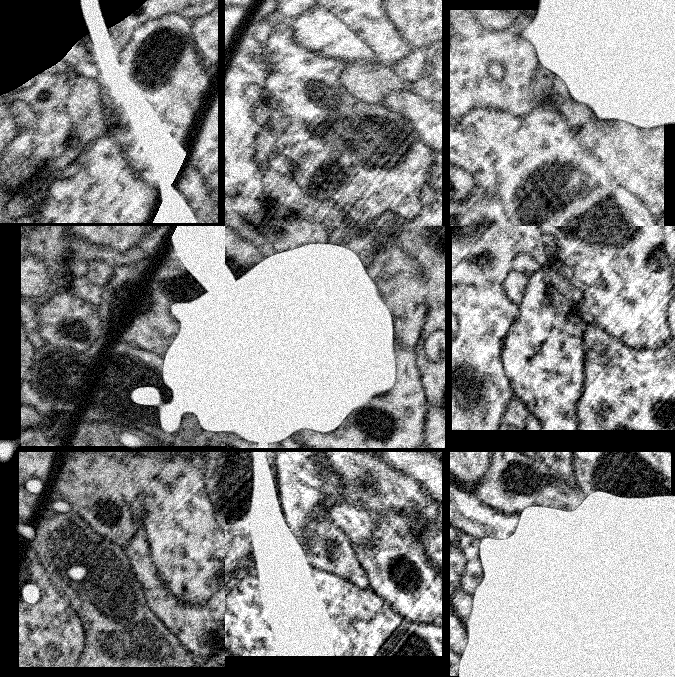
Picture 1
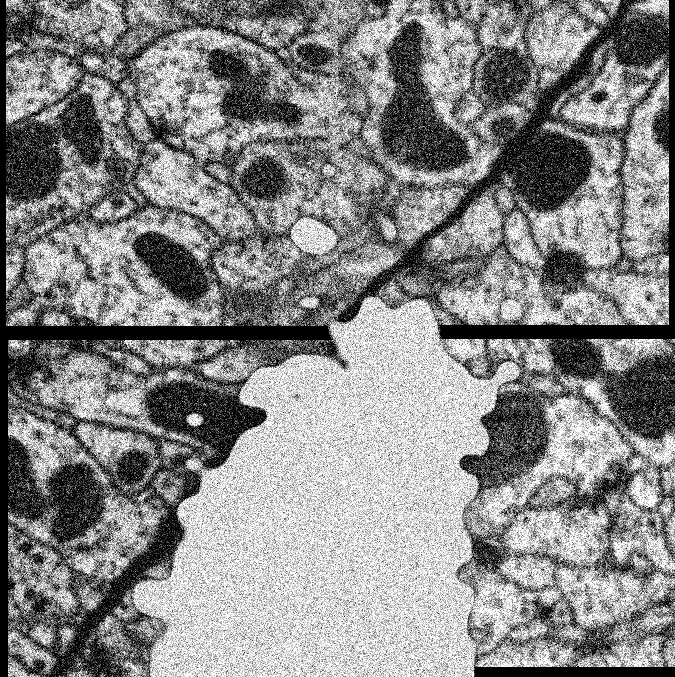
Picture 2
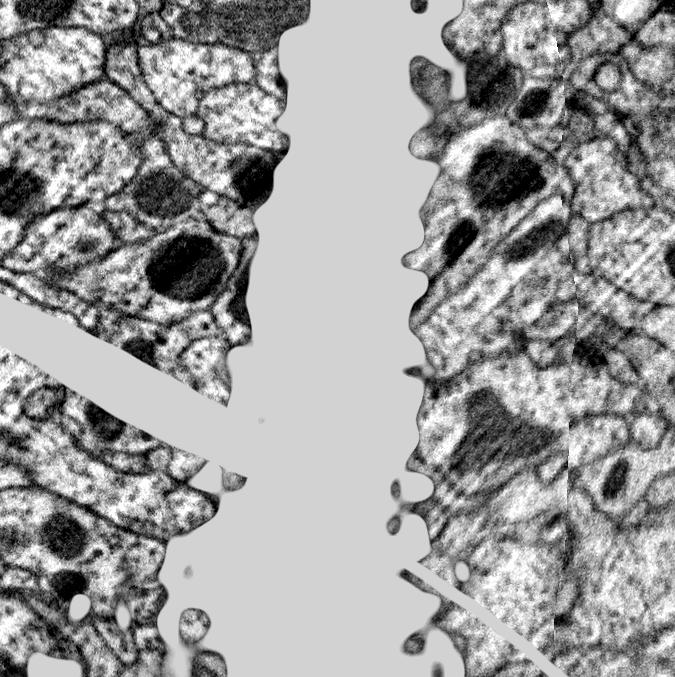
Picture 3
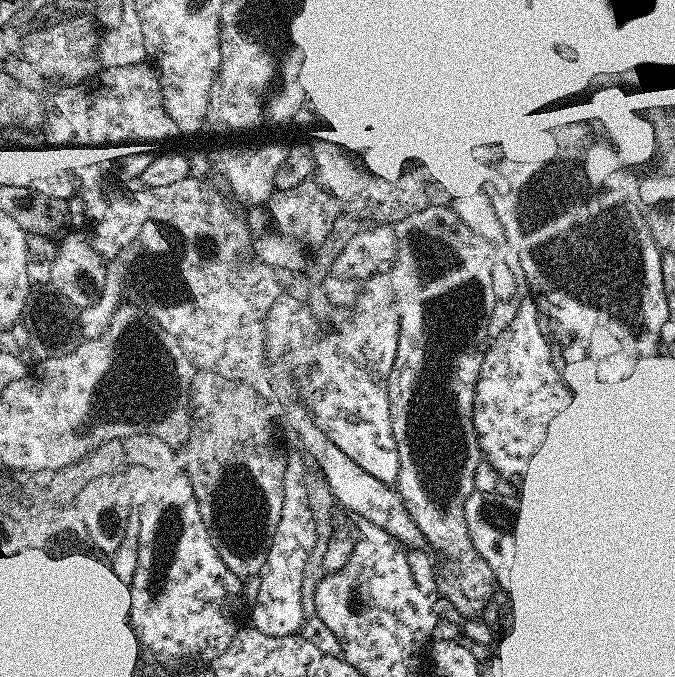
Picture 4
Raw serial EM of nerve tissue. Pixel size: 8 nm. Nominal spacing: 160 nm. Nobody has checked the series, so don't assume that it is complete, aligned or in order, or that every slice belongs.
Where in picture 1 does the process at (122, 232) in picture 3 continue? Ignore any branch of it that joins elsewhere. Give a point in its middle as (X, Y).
(357, 522)

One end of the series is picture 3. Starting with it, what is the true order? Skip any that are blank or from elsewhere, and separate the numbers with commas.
3, 1, 4, 2

